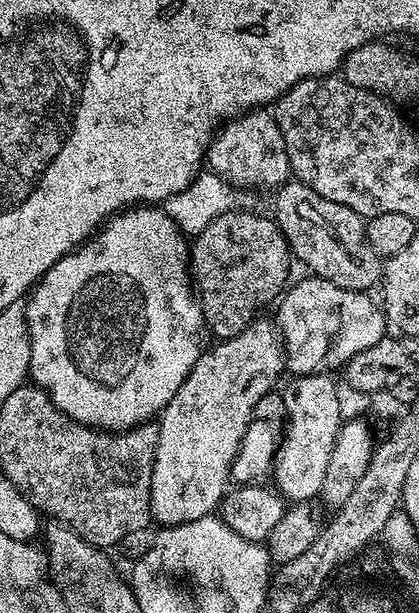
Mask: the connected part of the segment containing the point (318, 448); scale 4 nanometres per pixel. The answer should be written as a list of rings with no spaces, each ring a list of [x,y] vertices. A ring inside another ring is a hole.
[[[305,373],[287,385],[283,401],[287,404],[287,434],[275,454],[274,484],[278,492],[291,503],[311,503],[322,494],[329,457],[344,420],[338,407],[340,386],[327,373]]]

